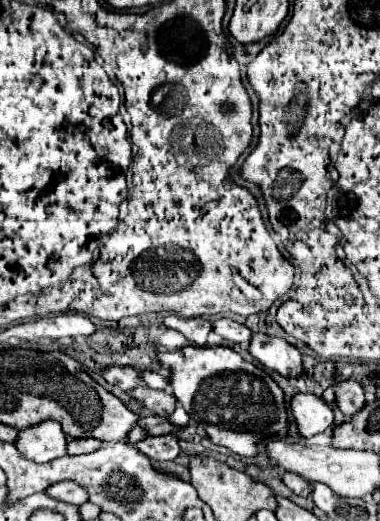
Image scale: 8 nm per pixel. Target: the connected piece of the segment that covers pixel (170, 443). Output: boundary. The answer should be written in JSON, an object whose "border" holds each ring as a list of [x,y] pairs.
{"border":[[[149,435],[143,441],[137,443],[137,449],[141,453],[145,453],[149,459],[153,461],[167,461],[167,459],[175,459],[181,453],[179,447],[179,439],[177,435]]]}

